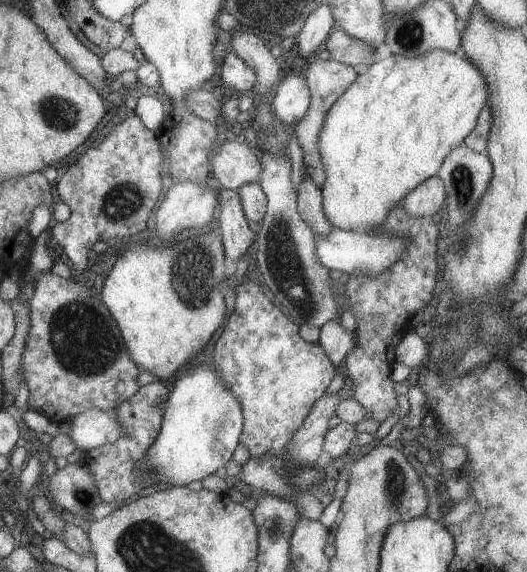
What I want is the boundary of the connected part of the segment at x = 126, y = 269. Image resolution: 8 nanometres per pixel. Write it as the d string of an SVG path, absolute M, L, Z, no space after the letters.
M212 232L162 248L134 246L117 258L104 280L101 301L116 321L128 356L140 372L151 372L158 381L170 385L170 378L176 371L188 366L187 362L212 338L212 332L220 326L224 318L224 293L227 286L224 286L222 258L224 256L220 238Z

